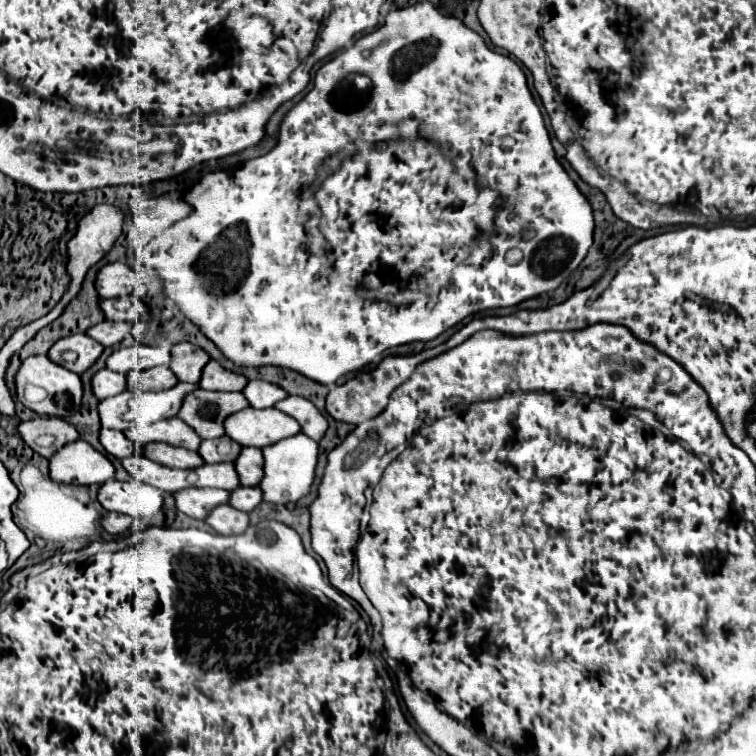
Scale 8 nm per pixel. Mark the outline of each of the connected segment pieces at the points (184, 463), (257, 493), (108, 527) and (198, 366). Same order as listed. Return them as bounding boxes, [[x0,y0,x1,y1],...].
[[142,442,204,470],[230,488,262,512],[102,512,134,536],[170,342,210,384]]

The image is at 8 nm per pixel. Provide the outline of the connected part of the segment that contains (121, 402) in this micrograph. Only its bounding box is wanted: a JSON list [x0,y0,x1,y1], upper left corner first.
[98,390,132,430]

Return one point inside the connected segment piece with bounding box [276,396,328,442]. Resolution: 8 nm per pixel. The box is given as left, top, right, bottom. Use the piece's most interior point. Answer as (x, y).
(313, 423)

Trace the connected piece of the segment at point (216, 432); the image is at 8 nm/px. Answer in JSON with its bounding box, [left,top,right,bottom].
[178,388,248,438]

